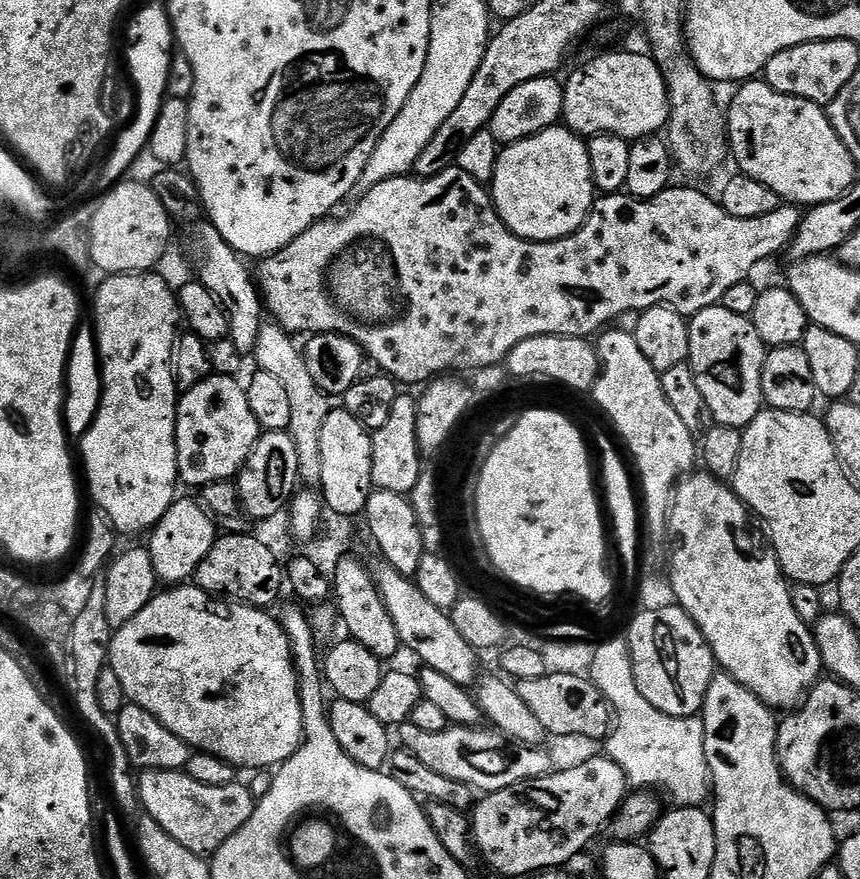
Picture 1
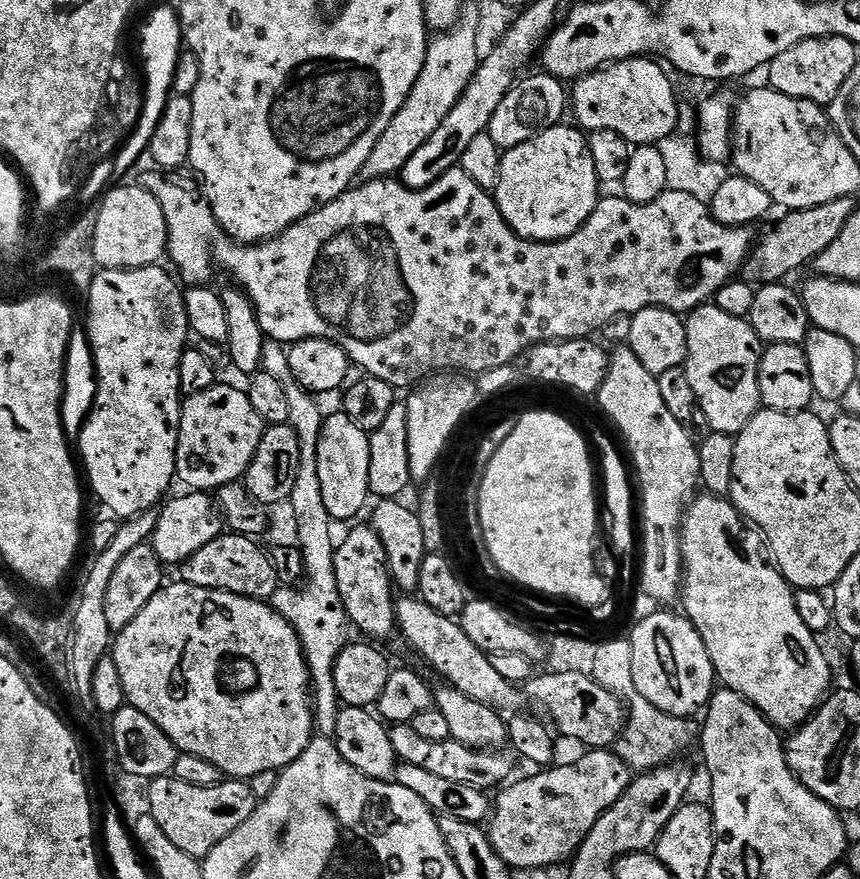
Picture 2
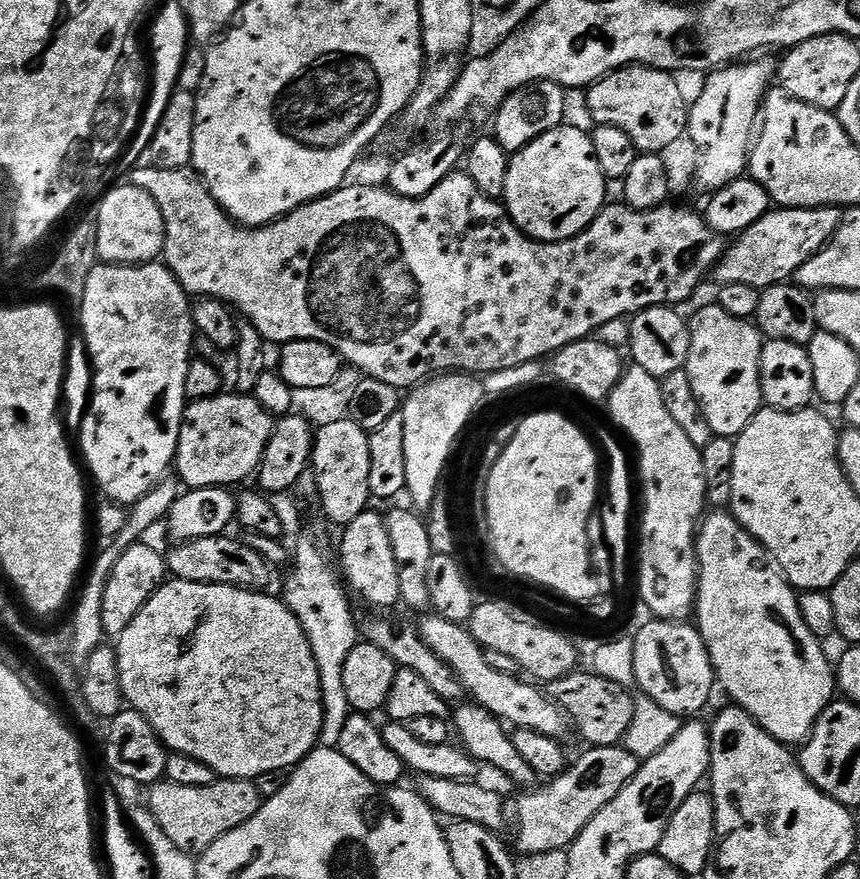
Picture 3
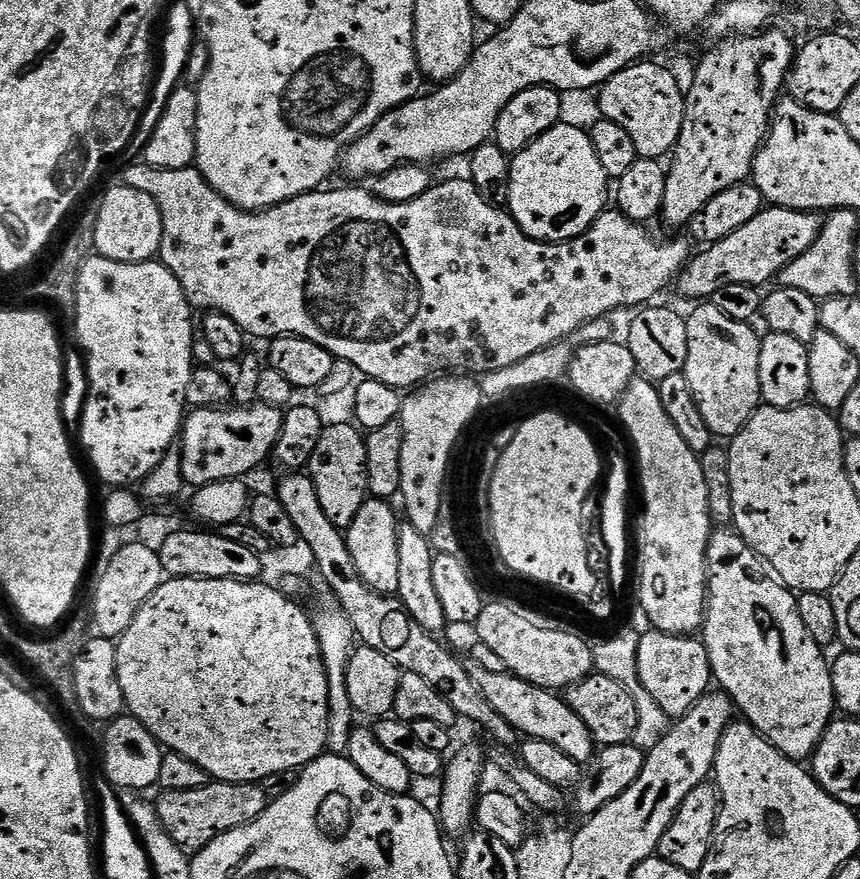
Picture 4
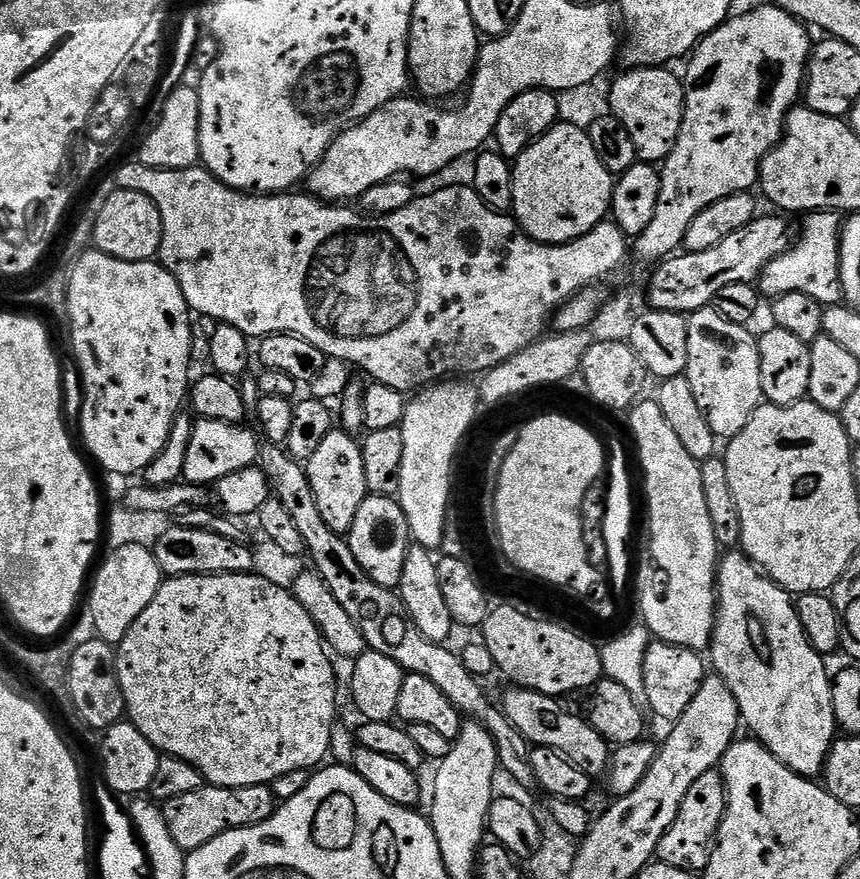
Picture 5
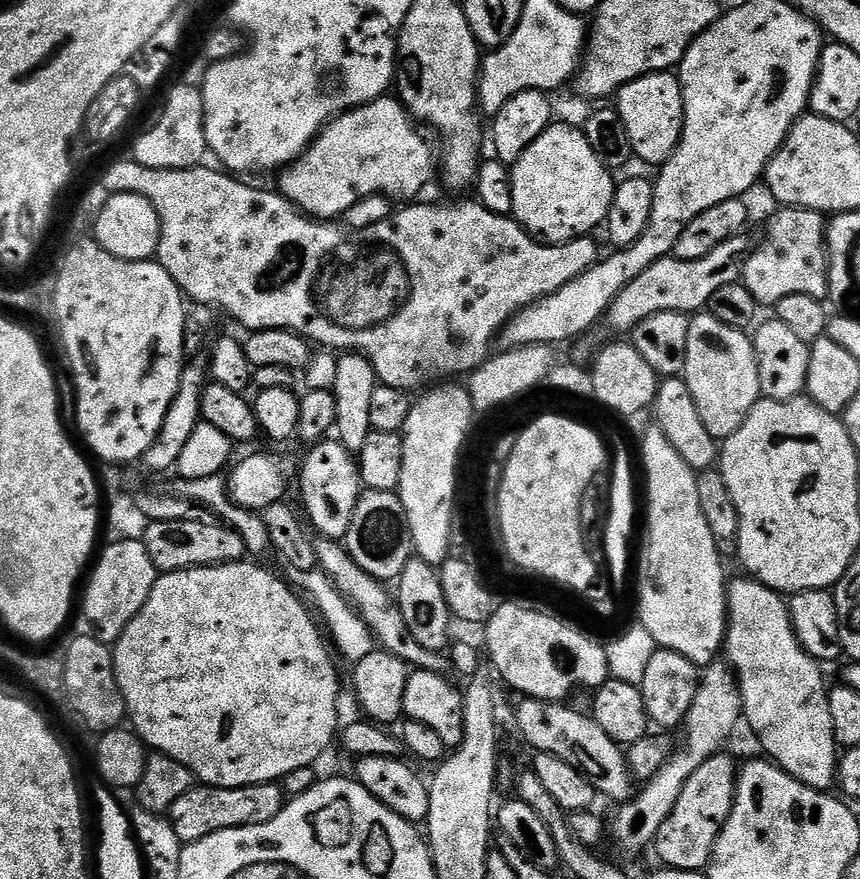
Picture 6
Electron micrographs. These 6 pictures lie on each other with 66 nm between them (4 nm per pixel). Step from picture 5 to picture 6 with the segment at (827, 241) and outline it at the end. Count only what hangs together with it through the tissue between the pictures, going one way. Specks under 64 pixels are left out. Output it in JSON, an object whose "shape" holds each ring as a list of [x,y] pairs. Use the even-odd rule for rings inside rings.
{"shape":[[[781,207],[768,220],[768,229],[764,232],[764,241],[753,247],[744,258],[742,282],[750,294],[754,294],[757,305],[774,306],[790,294],[806,294],[821,302],[829,299],[828,295],[828,254],[826,251],[826,216],[809,208]]]}

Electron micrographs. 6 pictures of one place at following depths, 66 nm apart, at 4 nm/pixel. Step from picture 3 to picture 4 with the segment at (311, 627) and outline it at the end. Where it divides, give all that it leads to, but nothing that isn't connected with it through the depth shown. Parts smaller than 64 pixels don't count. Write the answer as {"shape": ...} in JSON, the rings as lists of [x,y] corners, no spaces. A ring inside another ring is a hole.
{"shape":[[[325,586],[320,590],[320,597],[316,600],[316,609],[311,609],[310,619],[320,643],[324,668],[327,670],[328,722],[325,747],[331,755],[345,755],[349,746],[349,734],[354,727],[352,720],[356,718],[350,702],[349,690],[346,689],[346,670],[358,639],[342,606],[339,605],[338,598]]]}

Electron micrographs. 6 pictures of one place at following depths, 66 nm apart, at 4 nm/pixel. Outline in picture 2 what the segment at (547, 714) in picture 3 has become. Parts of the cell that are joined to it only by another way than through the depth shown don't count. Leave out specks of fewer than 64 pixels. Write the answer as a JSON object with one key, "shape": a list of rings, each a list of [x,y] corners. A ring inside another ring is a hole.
{"shape":[[[404,594],[397,599],[396,602],[396,622],[398,625],[399,635],[404,635],[404,640],[444,678],[451,687],[456,688],[462,694],[472,698],[477,702],[482,702],[486,706],[497,710],[505,710],[504,708],[516,708],[520,704],[520,696],[522,700],[522,692],[517,685],[506,682],[506,678],[502,678],[502,674],[498,674],[498,670],[494,670],[494,666],[490,666],[490,655],[483,652],[478,646],[474,646],[474,642],[470,642],[470,638],[466,638],[466,630],[462,630],[462,626],[453,617],[438,614],[438,610],[434,610],[430,606],[426,606],[426,602],[417,598],[412,594]]]}

